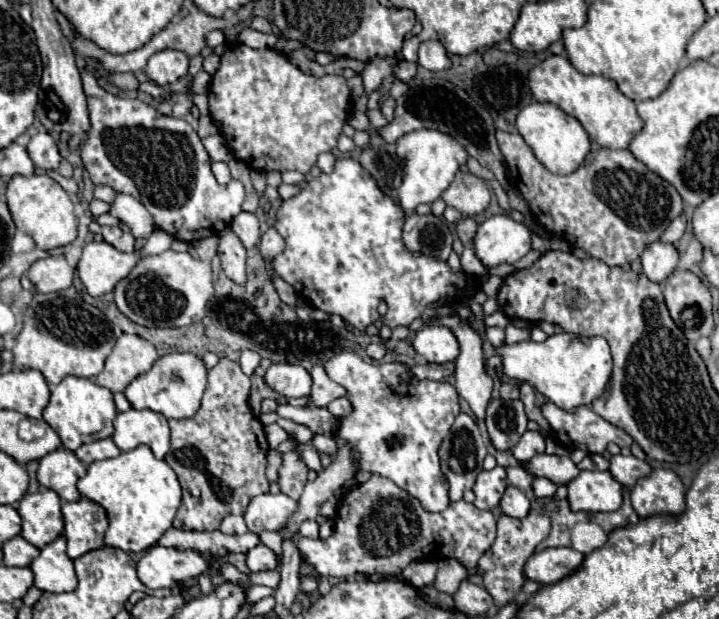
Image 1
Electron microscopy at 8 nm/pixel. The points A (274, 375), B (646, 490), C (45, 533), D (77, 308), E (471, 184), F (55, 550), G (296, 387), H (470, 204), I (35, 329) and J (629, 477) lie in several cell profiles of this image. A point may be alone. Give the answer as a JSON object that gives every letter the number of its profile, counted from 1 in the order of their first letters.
{"A":1,"B":2,"C":3,"D":4,"E":5,"F":6,"G":1,"H":5,"I":4,"J":7}

